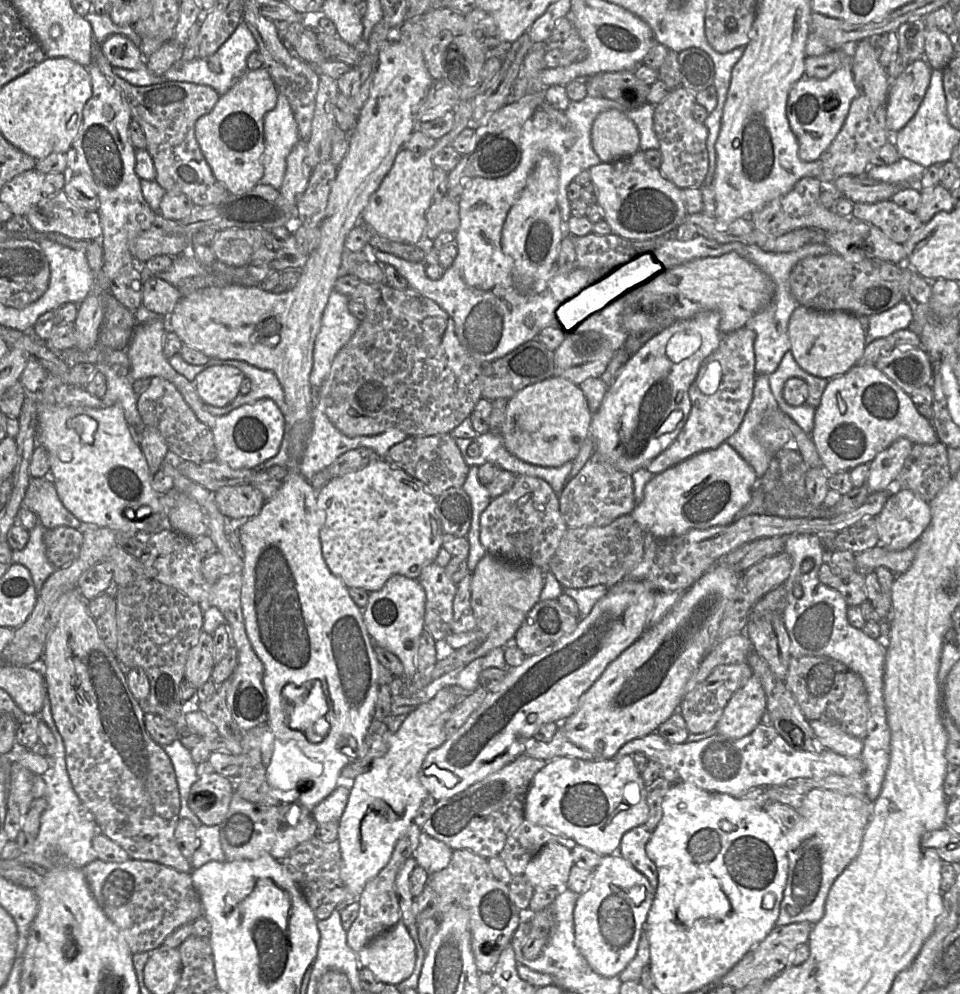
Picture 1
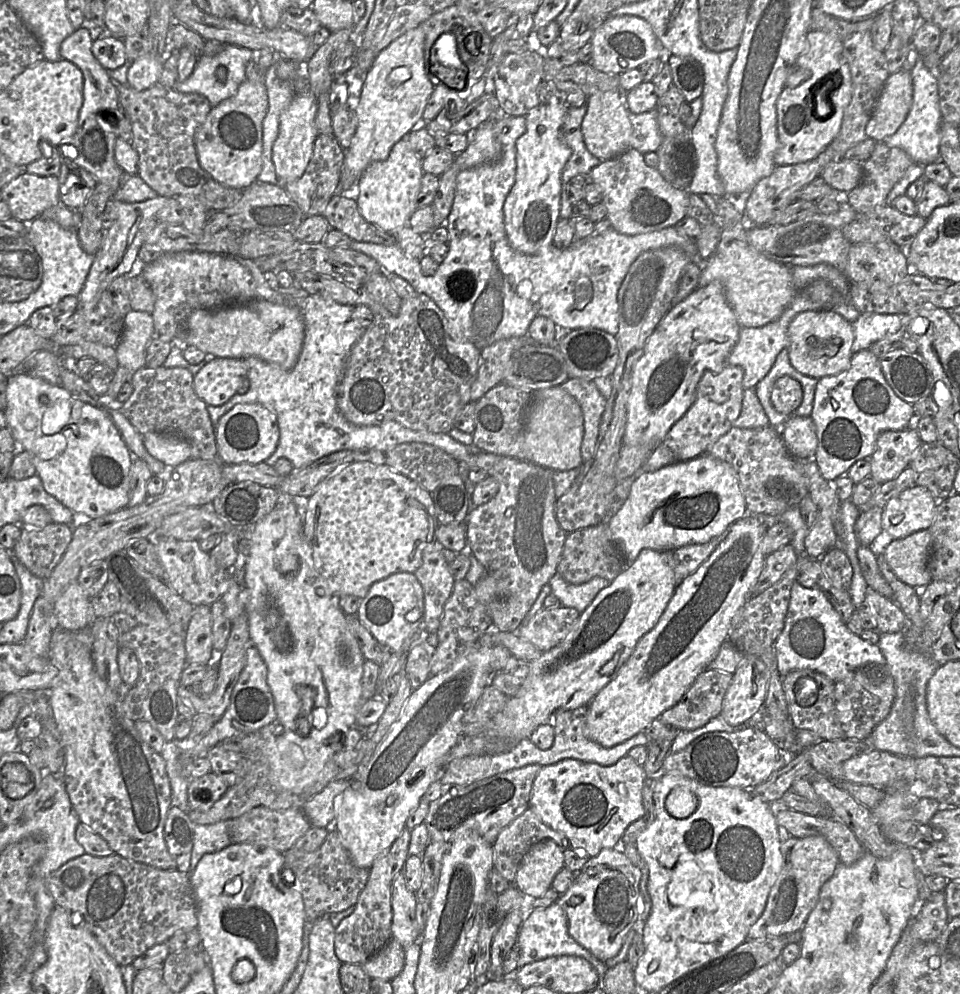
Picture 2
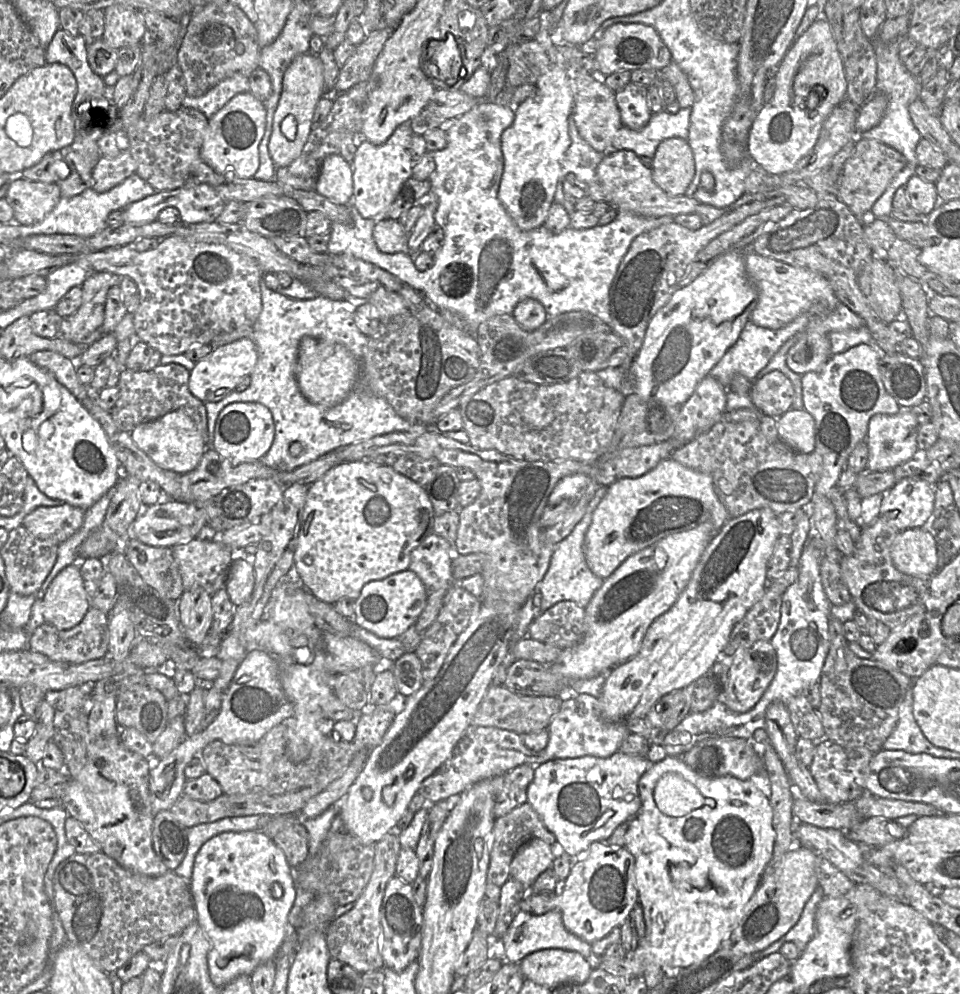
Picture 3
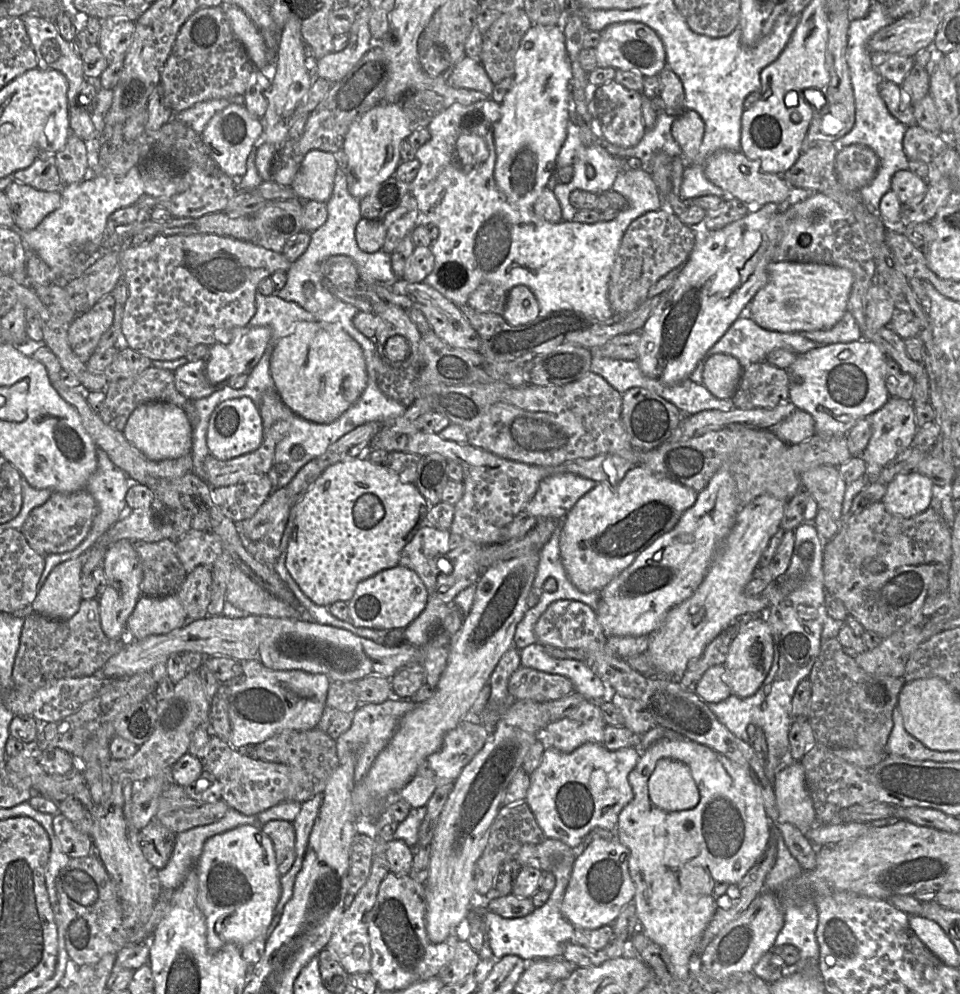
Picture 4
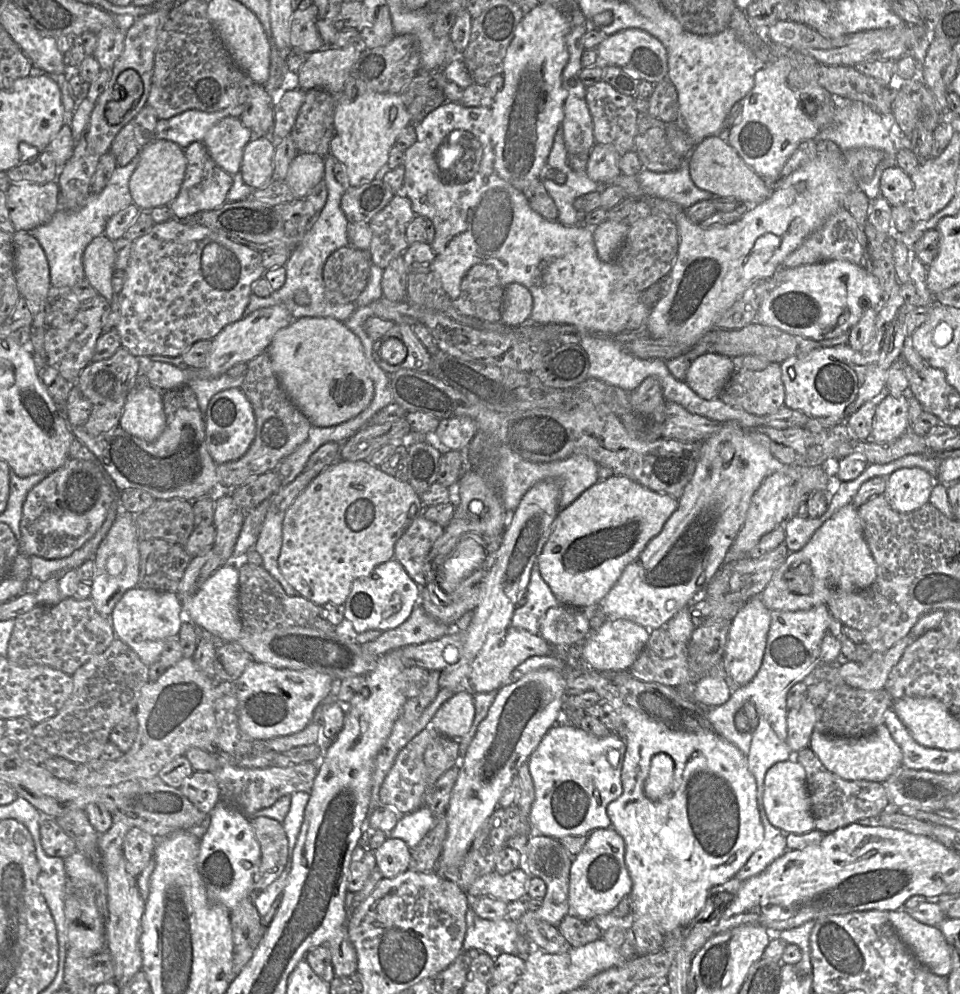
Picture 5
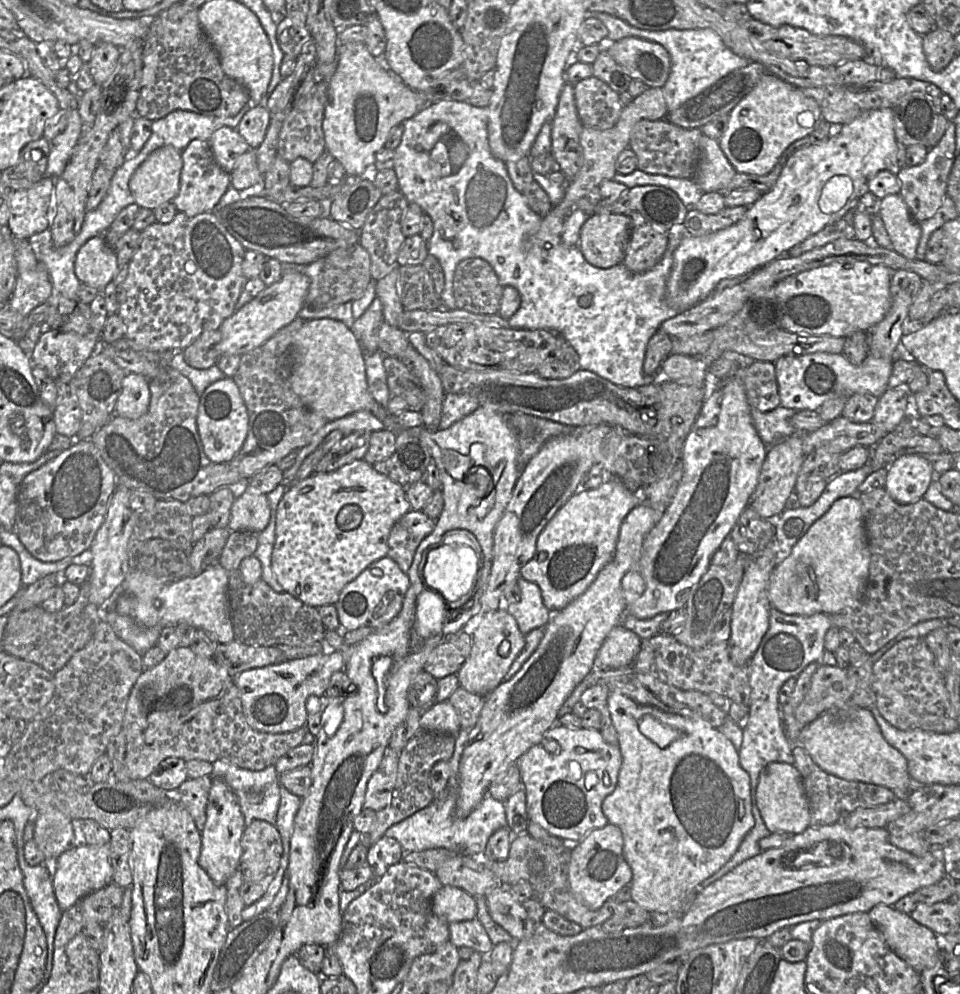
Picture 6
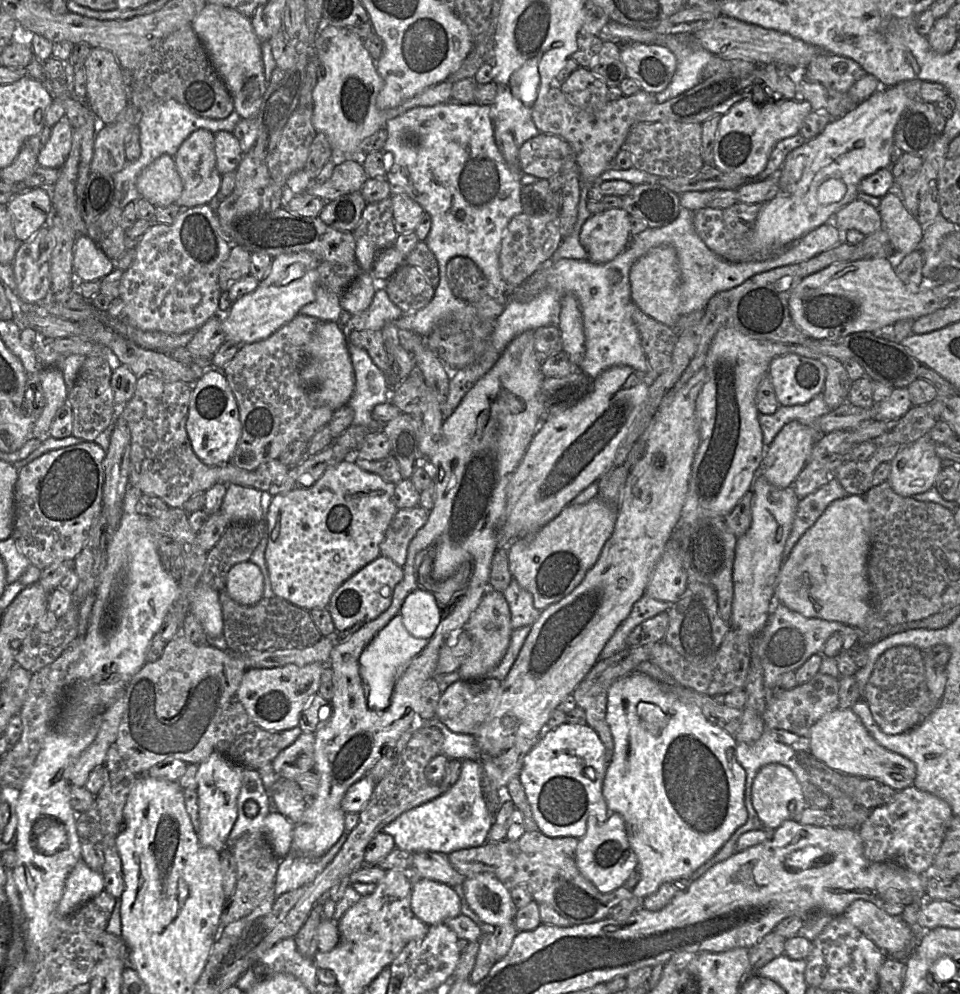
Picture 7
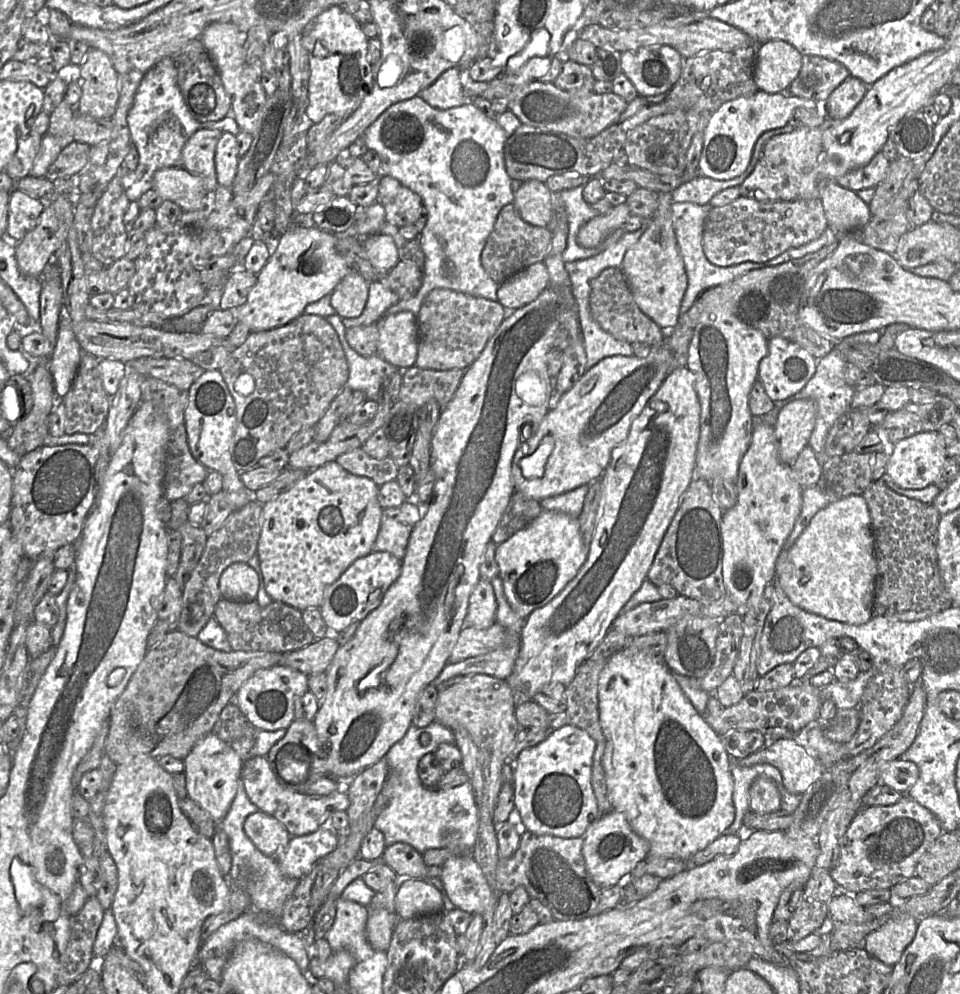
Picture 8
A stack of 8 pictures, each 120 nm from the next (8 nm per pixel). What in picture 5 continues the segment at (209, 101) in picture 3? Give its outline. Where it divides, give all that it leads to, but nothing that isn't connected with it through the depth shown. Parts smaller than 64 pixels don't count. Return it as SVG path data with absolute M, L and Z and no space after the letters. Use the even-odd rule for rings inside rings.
M243 105L207 113L196 109L186 110L168 120L158 120L154 140L171 141L182 149L192 142L203 142L207 131L226 117L239 118Z

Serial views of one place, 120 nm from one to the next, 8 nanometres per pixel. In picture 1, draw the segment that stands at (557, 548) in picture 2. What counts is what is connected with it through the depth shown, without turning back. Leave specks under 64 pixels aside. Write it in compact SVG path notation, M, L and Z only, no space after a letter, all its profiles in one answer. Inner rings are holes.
M516 475L512 488L493 499L480 517L480 542L487 554L514 566L538 566L547 573L566 533L559 496L551 485L537 477Z

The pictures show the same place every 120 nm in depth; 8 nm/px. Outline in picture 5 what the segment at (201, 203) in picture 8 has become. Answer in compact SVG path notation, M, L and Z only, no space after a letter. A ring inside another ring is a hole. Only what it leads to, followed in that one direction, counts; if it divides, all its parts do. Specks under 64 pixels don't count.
M153 140L141 148L139 156L139 164L129 181L133 204L141 211L147 212L153 208L168 206L177 197L184 179L186 171L184 150L171 141Z

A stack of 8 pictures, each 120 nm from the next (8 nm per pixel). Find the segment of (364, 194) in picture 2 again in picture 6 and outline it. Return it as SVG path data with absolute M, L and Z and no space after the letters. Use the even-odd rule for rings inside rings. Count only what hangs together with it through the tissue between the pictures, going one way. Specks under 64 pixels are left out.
M338 40L336 62L337 68L328 81L327 102L322 122L326 150L343 166L348 177L367 178L375 172L373 164L376 153L384 148L391 129L414 116L427 104L421 93L406 86L397 74L383 63L379 63L363 43L341 43Z

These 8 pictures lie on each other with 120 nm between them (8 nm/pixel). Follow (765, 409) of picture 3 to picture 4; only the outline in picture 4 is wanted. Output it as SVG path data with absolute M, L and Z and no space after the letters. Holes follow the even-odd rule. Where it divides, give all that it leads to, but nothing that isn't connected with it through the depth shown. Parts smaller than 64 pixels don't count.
M765 361L743 368L731 401L743 410L774 408L789 401L788 371Z

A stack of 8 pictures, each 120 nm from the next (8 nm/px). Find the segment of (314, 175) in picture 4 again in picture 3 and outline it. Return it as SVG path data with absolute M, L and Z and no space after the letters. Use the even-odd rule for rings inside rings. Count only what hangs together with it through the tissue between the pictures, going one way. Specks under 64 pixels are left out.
M331 154L321 163L315 191L338 204L349 204L353 197L353 169L340 154Z

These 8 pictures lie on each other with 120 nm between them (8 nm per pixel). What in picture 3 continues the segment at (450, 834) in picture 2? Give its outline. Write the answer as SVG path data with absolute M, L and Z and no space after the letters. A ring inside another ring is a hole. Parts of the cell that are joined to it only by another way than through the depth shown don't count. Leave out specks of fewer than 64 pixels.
M522 764L490 779L495 818L527 802L527 789L534 779L534 768L530 764Z

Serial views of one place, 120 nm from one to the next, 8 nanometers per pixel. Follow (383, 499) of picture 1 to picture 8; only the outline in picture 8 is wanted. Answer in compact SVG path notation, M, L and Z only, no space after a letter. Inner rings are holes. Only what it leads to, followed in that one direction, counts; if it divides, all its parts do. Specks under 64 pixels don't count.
M332 461L308 471L307 475L288 491L263 504L262 528L256 554L259 558L266 592L273 601L285 603L300 611L308 608L320 608L323 602L325 589L335 582L355 560L372 552L372 547L380 528L381 515L383 511L377 498L378 490L379 486L377 486L371 479L353 475L343 469L338 463Z

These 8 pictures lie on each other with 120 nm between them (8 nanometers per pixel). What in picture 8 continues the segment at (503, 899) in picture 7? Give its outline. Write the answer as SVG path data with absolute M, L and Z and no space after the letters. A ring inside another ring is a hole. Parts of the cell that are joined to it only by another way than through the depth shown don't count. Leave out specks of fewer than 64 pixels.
M470 855L451 856L442 865L439 878L445 894L457 909L472 915L483 914L497 904L498 892L490 887Z

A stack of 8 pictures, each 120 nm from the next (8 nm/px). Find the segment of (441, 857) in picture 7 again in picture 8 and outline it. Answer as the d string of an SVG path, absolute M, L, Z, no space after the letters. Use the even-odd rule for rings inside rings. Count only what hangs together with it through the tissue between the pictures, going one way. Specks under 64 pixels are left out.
M406 843L388 845L381 861L389 866L400 879L424 879L428 876L428 868L423 854Z

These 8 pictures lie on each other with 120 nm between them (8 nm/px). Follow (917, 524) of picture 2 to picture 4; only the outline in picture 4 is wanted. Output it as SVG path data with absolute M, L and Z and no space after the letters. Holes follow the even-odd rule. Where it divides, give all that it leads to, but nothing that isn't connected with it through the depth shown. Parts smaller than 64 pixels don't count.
M916 472L896 475L886 486L881 500L886 510L892 514L911 518L930 507L936 488L932 481Z

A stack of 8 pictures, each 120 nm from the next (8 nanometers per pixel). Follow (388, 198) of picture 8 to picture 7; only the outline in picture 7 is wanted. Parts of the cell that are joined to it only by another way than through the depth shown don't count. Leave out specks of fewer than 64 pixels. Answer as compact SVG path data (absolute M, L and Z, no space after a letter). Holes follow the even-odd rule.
M394 190L392 202L395 231L398 234L415 232L424 213L423 208L407 194Z

